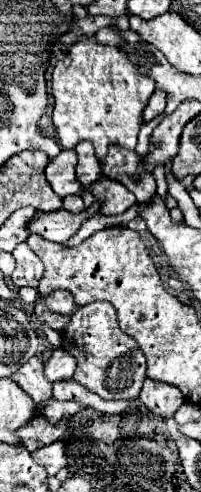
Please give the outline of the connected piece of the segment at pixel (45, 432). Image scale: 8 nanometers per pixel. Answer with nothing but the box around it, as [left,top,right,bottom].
[16,410,68,452]

